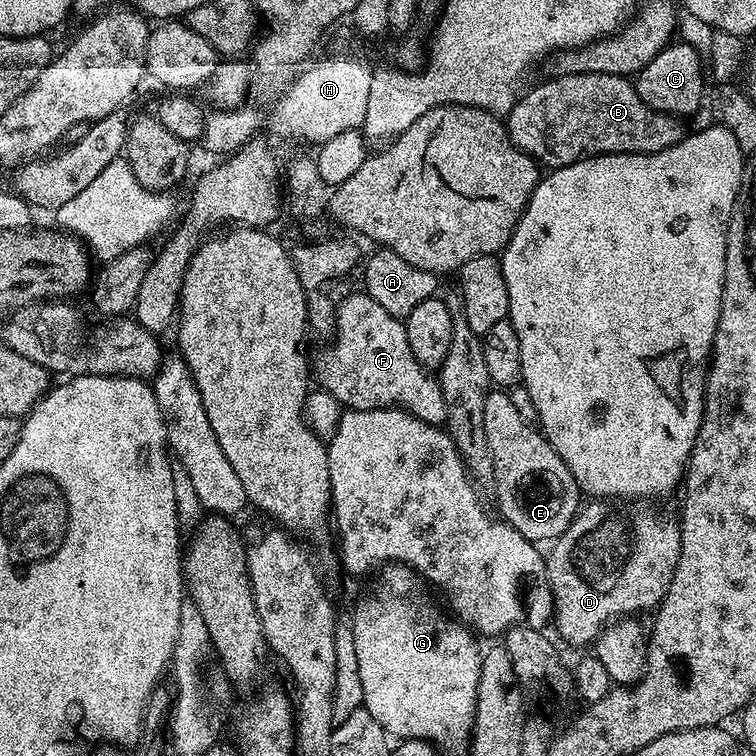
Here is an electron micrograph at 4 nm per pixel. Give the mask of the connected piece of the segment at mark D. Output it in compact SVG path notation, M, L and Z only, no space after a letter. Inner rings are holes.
M592 498L587 501L581 507L580 511L576 513L575 516L572 517L572 524L568 527L562 535L556 539L556 541L551 545L552 553L549 551L546 556L546 563L548 565L548 585L550 586L550 590L552 591L552 611L554 613L554 628L556 624L556 628L561 632L562 635L565 636L566 639L569 640L572 644L588 644L591 645L593 642L597 640L600 636L600 632L606 625L611 624L613 620L617 618L628 618L633 614L640 614L636 612L644 612L649 608L649 610L655 609L657 605L659 605L660 601L664 599L664 591L668 589L668 584L672 581L672 571L676 569L678 566L678 558L680 557L680 526L675 515L667 516L666 513L660 512L656 513L654 509L651 508L649 501L647 499L642 500L625 500L623 498Z

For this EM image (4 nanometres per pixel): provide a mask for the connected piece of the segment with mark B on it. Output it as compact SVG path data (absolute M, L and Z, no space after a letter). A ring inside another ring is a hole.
M605 72L553 75L551 79L549 84L529 87L506 117L508 137L513 144L545 169L570 166L587 156L661 152L686 135L677 117L656 112L638 98L631 79Z

